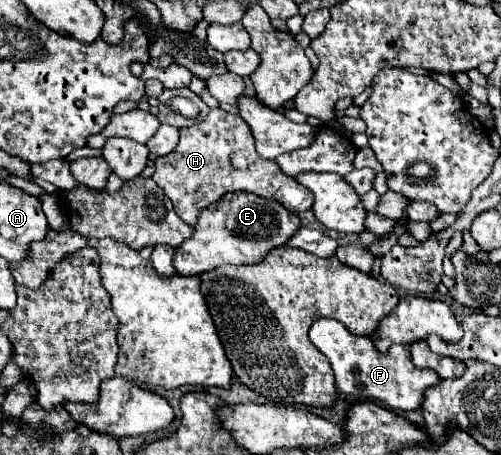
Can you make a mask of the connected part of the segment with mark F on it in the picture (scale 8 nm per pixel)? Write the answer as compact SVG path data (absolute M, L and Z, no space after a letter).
M319 318L313 322L309 340L329 358L335 372L335 384L341 394L349 394L353 398L369 398L381 402L389 410L419 410L425 400L425 392L437 386L441 380L435 370L419 370L411 362L411 354L405 346L393 346L387 354L379 354L369 336L357 336L337 320Z

